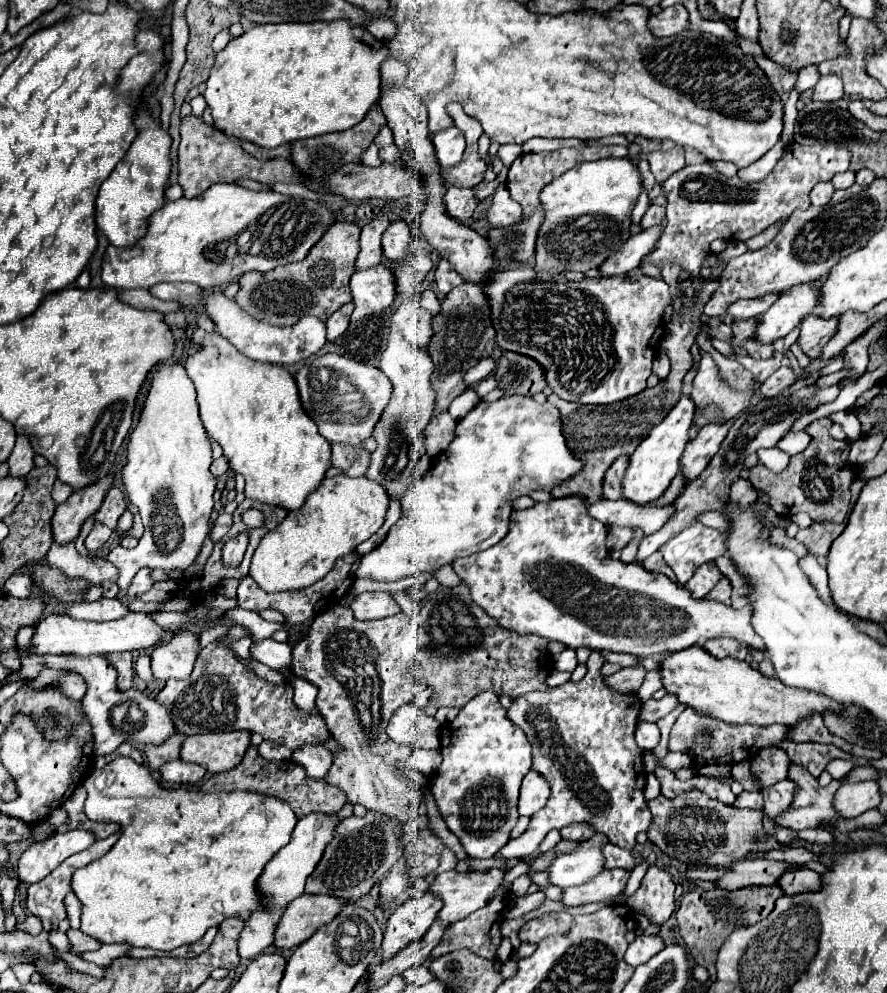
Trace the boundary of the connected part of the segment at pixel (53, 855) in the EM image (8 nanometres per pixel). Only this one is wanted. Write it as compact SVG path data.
M70 830L64 834L54 832L50 838L28 846L28 850L20 856L18 878L26 884L40 882L68 856L90 848L94 842L94 836L90 836L86 830Z

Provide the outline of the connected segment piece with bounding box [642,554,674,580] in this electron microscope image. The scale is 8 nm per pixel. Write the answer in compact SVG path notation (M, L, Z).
M652 554L652 556L648 556L648 558L642 562L642 566L644 566L646 570L650 570L650 572L662 572L662 574L666 574L668 578L674 580L674 572L672 572L672 568L662 560L662 554Z

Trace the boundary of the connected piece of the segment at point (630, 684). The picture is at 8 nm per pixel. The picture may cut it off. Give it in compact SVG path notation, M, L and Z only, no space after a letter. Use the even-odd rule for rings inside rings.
M638 664L638 666L622 668L620 672L608 676L606 684L618 692L636 692L640 688L644 676L646 676L646 668L642 664Z

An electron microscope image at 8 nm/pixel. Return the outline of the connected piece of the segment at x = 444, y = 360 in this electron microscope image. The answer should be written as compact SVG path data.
M464 280L460 286L452 288L446 294L446 298L440 304L440 312L432 316L432 338L426 348L430 352L430 358L434 360L434 376L430 384L436 392L436 408L432 418L446 412L450 402L466 390L466 384L464 384L466 370L478 364L482 358L490 356L494 352L494 346L496 346L496 332L494 332L494 326L490 324L490 304L486 304L486 294L482 292L482 284L470 284L470 280Z

